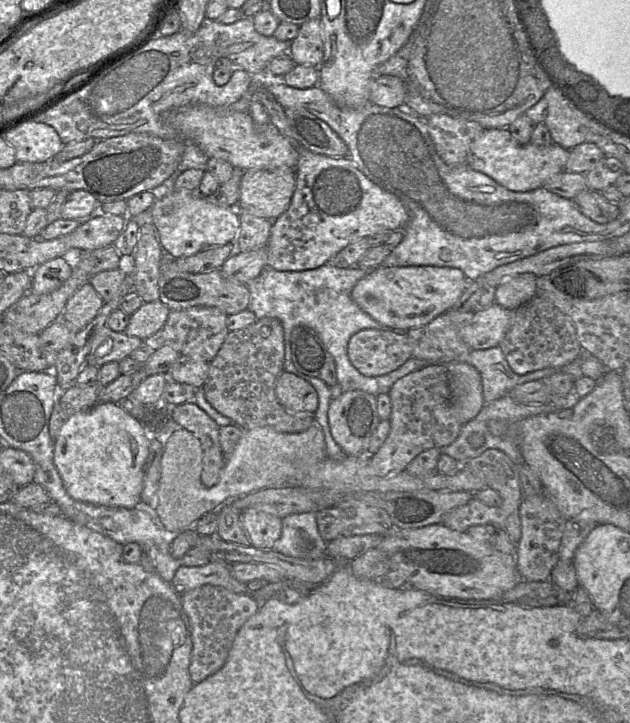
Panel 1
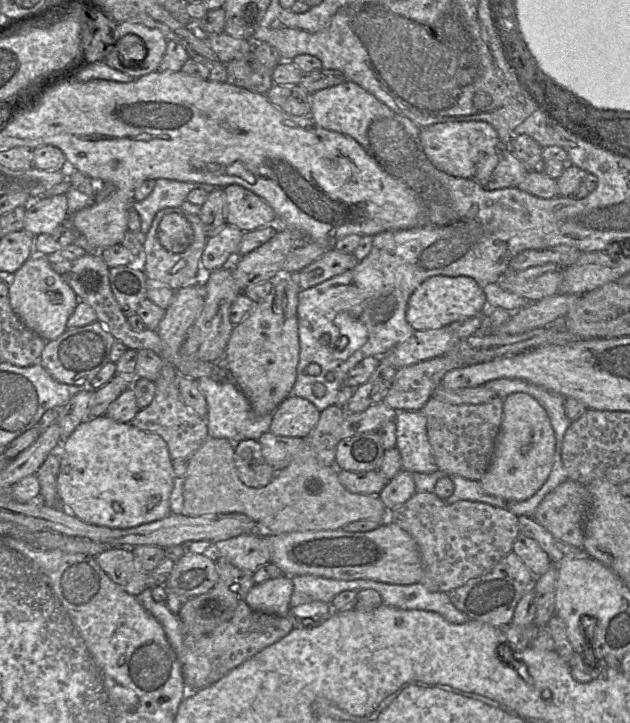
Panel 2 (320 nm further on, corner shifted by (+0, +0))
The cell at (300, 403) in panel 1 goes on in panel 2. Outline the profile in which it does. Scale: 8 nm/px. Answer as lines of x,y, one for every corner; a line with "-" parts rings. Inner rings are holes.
289,395
273,412
269,431
278,436
307,438
320,412
309,400

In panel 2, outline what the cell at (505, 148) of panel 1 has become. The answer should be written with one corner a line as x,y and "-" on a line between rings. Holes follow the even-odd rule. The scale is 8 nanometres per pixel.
483,121
447,122
421,128
420,143
428,160
438,170
459,178
471,179
476,171
476,165
484,157
495,154
501,146
496,130

